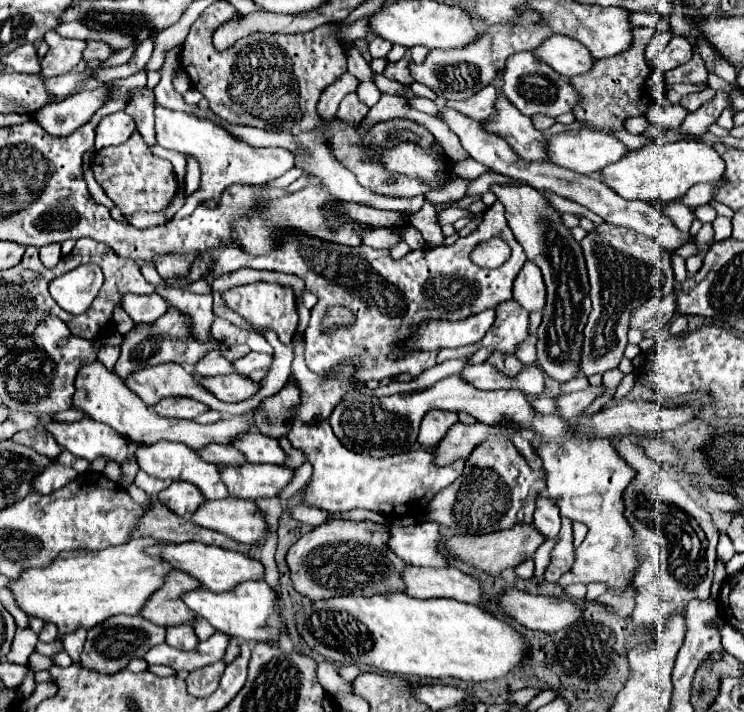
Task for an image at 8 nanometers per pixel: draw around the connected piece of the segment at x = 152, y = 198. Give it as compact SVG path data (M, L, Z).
M134 133L124 145L95 152L93 162L100 164L92 166L95 180L124 215L132 215L136 211L162 211L172 203L172 197L178 191L172 163L152 155L150 147L138 133Z

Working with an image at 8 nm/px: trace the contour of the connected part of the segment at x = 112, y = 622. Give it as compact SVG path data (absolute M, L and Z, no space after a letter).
M116 615L88 631L80 663L84 667L92 667L102 673L118 673L128 665L128 661L132 661L136 657L144 657L144 653L148 649L164 643L164 639L166 639L166 627L148 623L148 619L144 619L140 615L136 615L136 617Z

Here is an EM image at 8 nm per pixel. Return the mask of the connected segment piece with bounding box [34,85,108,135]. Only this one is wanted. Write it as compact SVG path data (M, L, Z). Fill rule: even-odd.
M104 85L96 89L84 89L70 99L42 107L34 113L34 119L54 135L68 135L82 127L96 113L96 109L104 105L104 95L108 95Z

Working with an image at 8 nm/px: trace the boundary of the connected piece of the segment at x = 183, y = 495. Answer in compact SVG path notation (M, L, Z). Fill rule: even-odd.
M174 481L168 489L160 491L158 499L168 509L186 519L190 519L196 513L196 507L200 507L200 503L204 503L204 495L200 495L200 489L196 485L180 481Z

